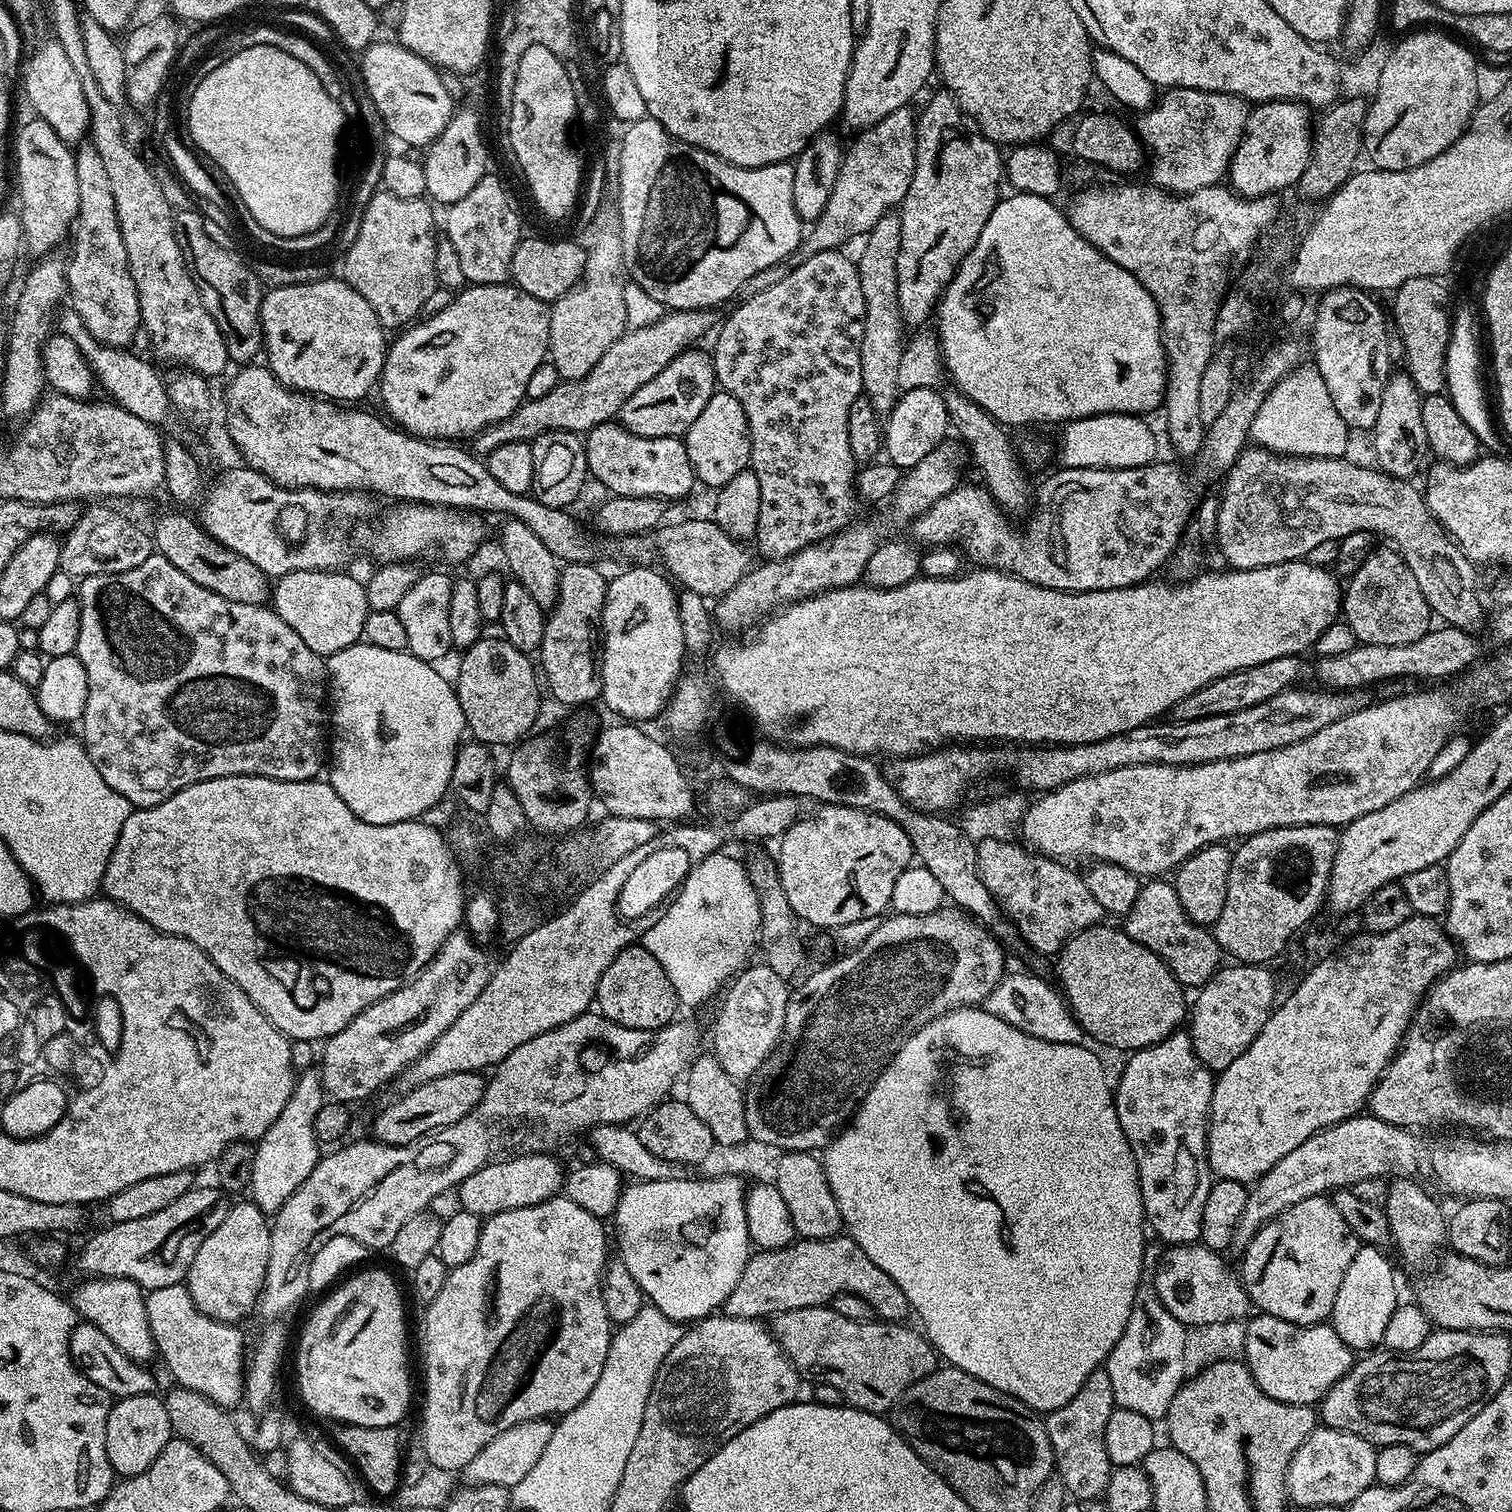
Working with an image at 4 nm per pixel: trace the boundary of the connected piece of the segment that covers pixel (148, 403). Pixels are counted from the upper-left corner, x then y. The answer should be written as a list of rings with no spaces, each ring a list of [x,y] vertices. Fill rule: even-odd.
[[[66,308],[60,316],[61,335],[70,338],[81,354],[86,358],[86,362],[91,366],[93,377],[97,383],[106,390],[107,396],[114,401],[120,408],[126,409],[128,413],[141,418],[148,424],[160,426],[171,413],[172,405],[167,394],[166,385],[161,379],[155,368],[146,360],[130,352],[131,349],[105,346],[101,344],[89,332],[79,314],[74,309]]]

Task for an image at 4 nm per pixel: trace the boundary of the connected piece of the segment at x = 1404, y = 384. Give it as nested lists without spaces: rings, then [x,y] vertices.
[[[1393,371],[1386,382],[1386,390],[1382,390],[1382,410],[1378,410],[1378,422],[1370,430],[1372,436],[1372,452],[1376,455],[1375,467],[1380,471],[1388,473],[1389,476],[1401,478],[1415,477],[1416,460],[1426,456],[1428,452],[1428,439],[1426,429],[1422,423],[1422,397],[1414,382],[1408,376],[1407,371]]]

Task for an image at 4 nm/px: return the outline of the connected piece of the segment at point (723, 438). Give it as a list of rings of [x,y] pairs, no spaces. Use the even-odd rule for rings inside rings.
[[[718,390],[706,402],[702,414],[694,418],[683,437],[686,454],[690,454],[690,466],[694,466],[694,474],[701,485],[709,484],[712,490],[718,490],[734,474],[749,467],[752,459],[752,439],[748,429],[746,410],[742,410],[742,402],[730,393]]]

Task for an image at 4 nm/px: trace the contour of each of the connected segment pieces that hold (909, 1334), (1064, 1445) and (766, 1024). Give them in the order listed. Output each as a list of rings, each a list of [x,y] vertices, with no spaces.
[[[830,1306],[786,1310],[771,1317],[770,1331],[787,1354],[789,1362],[805,1381],[834,1386],[844,1396],[844,1404],[862,1412],[891,1413],[900,1395],[914,1382],[926,1378],[938,1367],[938,1353],[915,1327],[903,1328],[900,1322],[850,1322],[842,1314],[834,1314]]]
[[[1101,1366],[1090,1374],[1090,1378],[1086,1378],[1086,1382],[1082,1382],[1082,1390],[1078,1390],[1078,1394],[1074,1394],[1074,1398],[1070,1398],[1070,1402],[1066,1406],[1047,1413],[1044,1425],[1052,1447],[1054,1472],[1064,1483],[1064,1488],[1073,1501],[1087,1502],[1103,1497],[1108,1485],[1108,1476],[1114,1467],[1106,1454],[1106,1421],[1115,1408],[1117,1406],[1114,1398],[1114,1386],[1110,1386],[1107,1367]]]
[[[765,962],[745,967],[727,985],[712,1028],[712,1048],[717,1062],[738,1082],[756,1075],[771,1052],[775,1052],[784,1034],[786,1006],[790,988]]]

